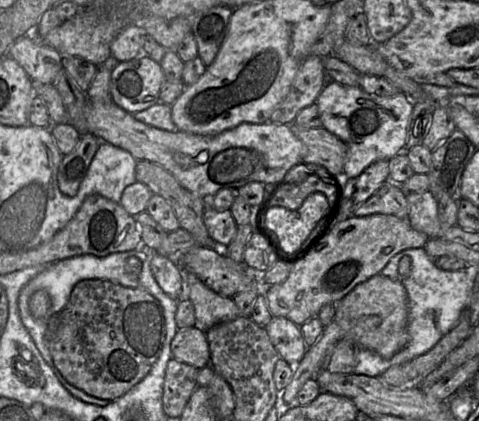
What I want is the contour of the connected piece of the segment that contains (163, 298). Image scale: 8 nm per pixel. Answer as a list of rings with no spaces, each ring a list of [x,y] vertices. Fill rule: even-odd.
[[[141,241],[135,250],[127,252],[111,253],[104,257],[84,254],[67,258],[45,267],[43,271],[41,271],[21,289],[18,297],[18,307],[22,323],[28,330],[36,347],[50,368],[54,368],[54,364],[45,341],[45,334],[48,328],[49,319],[58,314],[67,305],[73,287],[78,282],[87,279],[108,280],[114,284],[120,284],[129,288],[141,288],[148,291],[159,301],[164,311],[166,337],[163,345],[171,345],[173,338],[178,331],[175,315],[179,301],[168,296],[156,282],[150,267],[149,253],[151,253],[151,251],[153,250]],[[38,290],[45,290],[49,294],[52,302],[50,309],[43,318],[35,318],[31,314],[28,306],[30,296]]]

